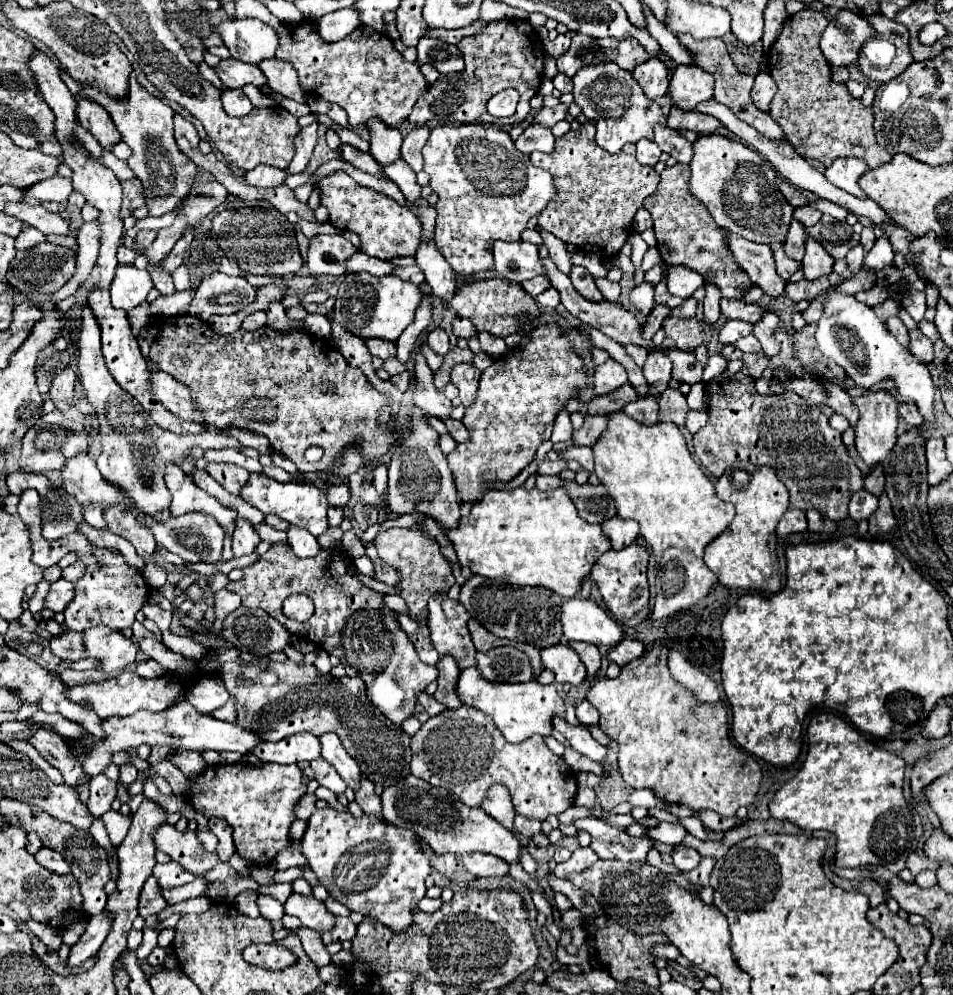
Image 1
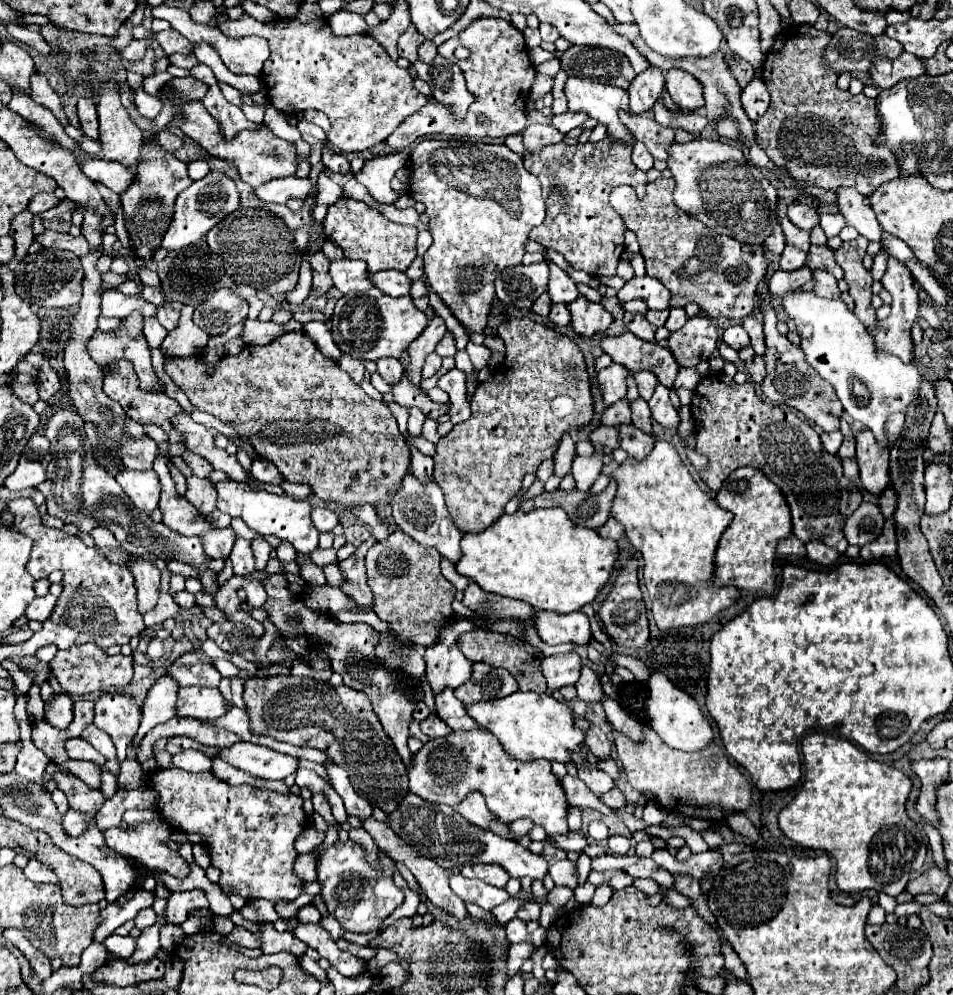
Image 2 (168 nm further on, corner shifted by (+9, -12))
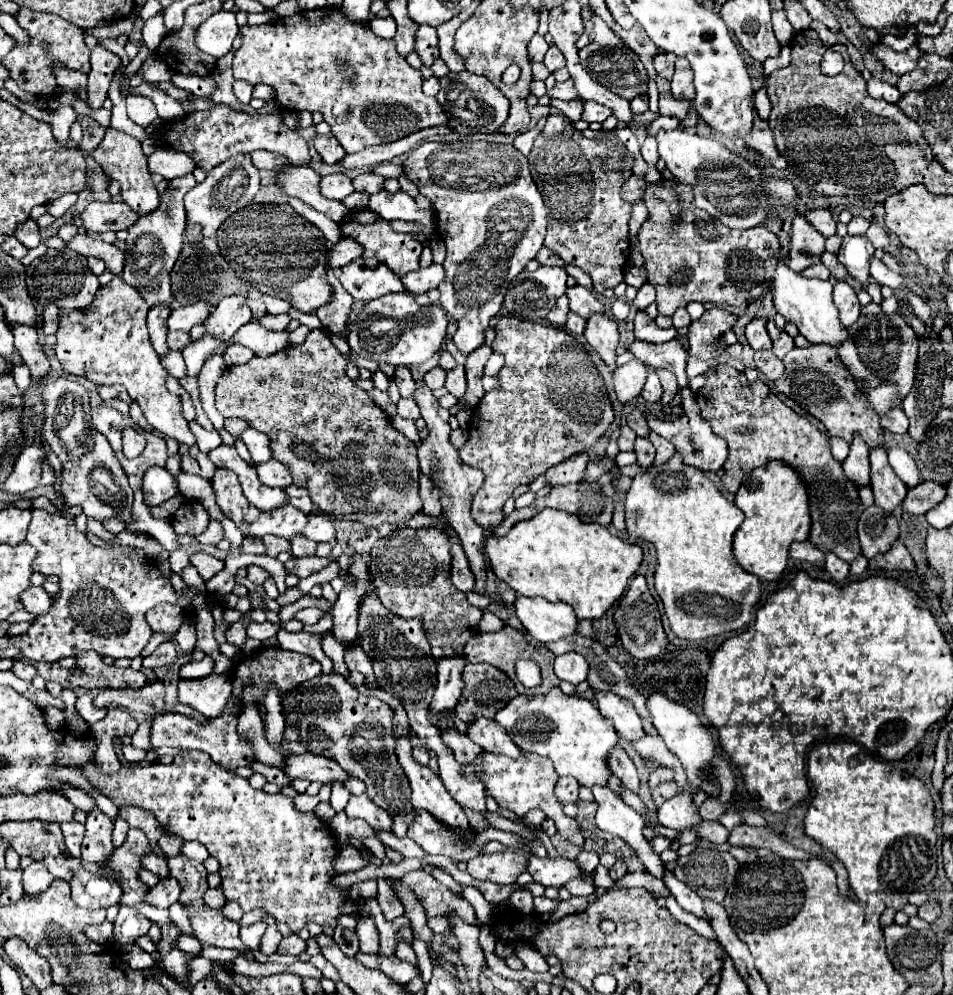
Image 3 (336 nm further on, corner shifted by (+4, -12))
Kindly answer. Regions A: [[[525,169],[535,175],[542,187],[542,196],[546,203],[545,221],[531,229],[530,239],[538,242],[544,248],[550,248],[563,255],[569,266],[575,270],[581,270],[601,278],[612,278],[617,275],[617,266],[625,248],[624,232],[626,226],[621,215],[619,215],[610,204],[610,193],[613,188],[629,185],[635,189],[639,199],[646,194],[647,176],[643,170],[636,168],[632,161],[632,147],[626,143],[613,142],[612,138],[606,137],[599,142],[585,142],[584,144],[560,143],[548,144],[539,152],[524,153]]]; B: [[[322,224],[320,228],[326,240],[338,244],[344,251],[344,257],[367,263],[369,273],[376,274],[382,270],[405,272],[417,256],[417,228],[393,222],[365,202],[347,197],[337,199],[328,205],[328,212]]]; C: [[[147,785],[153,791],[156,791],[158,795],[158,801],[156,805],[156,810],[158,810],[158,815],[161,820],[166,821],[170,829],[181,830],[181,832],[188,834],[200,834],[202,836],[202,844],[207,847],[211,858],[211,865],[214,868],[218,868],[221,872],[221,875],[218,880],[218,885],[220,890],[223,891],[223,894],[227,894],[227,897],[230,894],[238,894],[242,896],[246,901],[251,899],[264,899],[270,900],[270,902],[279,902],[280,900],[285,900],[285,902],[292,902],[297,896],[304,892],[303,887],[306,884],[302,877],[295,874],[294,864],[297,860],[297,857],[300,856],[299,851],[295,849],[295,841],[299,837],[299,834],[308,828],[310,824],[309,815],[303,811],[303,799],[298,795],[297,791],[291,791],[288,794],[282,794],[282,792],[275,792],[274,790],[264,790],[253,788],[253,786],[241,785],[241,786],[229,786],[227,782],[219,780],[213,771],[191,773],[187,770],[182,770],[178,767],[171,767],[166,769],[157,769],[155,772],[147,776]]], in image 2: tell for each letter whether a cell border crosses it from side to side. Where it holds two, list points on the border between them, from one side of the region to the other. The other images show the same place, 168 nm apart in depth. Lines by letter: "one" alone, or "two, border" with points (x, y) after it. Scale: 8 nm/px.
A: one
B: one
C: one

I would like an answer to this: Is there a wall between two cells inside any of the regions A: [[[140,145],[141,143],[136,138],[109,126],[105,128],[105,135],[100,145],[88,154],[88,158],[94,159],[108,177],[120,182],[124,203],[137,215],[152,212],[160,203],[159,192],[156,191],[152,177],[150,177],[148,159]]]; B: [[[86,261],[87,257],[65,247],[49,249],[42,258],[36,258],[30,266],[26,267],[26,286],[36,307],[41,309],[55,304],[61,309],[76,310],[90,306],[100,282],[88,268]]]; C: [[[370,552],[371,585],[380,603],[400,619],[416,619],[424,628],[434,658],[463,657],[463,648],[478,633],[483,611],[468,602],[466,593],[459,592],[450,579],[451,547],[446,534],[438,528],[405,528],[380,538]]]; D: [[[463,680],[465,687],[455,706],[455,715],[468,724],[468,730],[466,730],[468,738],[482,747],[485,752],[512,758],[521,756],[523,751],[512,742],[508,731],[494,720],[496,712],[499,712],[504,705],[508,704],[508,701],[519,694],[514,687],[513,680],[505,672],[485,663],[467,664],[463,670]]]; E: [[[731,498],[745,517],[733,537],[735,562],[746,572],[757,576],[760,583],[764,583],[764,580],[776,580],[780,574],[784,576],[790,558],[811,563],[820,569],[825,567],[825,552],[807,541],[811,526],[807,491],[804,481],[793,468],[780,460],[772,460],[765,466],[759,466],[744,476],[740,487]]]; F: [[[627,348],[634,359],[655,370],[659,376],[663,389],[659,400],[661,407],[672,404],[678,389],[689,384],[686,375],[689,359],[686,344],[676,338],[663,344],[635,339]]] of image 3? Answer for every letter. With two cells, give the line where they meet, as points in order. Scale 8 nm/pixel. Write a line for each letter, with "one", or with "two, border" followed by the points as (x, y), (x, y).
A: one
B: one
C: one
D: two, border (493, 719), (476, 714), (467, 723)
E: two, border (806, 541), (795, 540), (788, 549), (790, 557)
F: two, border (655, 370), (662, 368), (671, 371), (675, 375), (676, 383), (679, 387)

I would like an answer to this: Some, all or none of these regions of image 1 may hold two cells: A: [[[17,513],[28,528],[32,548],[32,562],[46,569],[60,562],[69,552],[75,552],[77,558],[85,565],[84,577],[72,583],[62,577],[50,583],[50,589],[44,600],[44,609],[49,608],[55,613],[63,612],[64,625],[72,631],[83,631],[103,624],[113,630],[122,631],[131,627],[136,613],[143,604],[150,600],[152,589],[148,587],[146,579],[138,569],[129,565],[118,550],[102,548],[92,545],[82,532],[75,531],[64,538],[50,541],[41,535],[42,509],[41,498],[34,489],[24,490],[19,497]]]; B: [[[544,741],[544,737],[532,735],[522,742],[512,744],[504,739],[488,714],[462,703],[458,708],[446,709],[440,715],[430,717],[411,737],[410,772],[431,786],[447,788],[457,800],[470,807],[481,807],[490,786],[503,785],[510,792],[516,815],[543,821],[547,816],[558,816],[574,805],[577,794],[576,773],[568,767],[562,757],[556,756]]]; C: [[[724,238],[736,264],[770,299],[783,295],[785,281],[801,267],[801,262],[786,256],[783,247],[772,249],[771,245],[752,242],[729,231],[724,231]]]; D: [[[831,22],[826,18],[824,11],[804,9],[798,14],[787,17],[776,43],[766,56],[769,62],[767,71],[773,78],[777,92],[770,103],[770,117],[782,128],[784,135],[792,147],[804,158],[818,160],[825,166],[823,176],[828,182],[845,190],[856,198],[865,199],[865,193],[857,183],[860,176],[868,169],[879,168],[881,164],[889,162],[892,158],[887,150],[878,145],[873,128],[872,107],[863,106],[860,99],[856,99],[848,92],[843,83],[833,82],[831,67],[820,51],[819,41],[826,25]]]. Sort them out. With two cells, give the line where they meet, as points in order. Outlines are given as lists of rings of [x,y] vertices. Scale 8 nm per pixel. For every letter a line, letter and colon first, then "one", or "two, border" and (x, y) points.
A: two, border (75, 583), (72, 599), (63, 611)
B: one
C: two, border (773, 249), (771, 253), (775, 271), (784, 281)
D: two, border (825, 166), (836, 157), (853, 156), (862, 159), (868, 168)

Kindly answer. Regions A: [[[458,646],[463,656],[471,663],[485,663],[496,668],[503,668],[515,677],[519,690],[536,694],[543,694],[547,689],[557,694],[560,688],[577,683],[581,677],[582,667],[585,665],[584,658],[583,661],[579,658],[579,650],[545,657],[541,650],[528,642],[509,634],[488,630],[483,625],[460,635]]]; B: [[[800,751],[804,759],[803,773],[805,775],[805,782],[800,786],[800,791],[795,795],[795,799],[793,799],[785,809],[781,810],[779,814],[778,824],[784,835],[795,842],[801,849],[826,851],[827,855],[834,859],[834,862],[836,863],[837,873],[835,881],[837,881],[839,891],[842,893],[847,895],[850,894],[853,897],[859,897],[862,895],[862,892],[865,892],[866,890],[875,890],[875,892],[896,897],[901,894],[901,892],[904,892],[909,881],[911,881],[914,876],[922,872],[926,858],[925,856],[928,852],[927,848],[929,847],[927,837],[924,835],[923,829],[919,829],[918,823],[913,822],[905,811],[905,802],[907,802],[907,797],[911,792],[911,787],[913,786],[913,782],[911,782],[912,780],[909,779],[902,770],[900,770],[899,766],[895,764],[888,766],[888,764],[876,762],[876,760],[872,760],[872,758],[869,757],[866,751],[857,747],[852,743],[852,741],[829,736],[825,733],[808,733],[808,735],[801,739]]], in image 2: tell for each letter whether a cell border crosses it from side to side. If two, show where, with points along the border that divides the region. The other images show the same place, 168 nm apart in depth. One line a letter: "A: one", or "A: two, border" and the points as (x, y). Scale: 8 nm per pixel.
A: two, border (546, 657), (540, 663), (540, 667), (548, 688)
B: one

